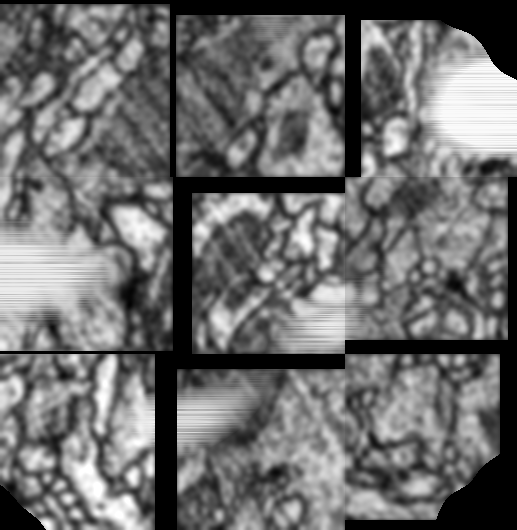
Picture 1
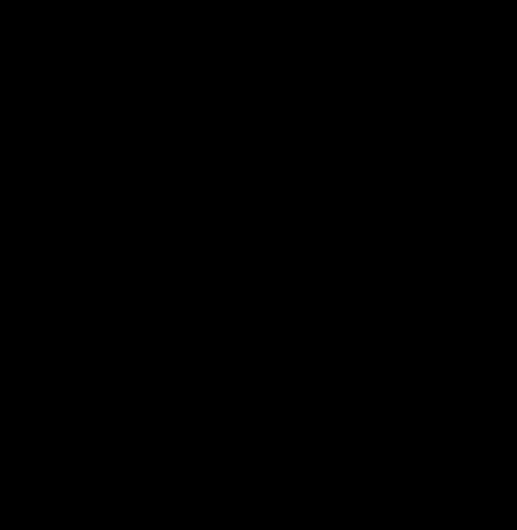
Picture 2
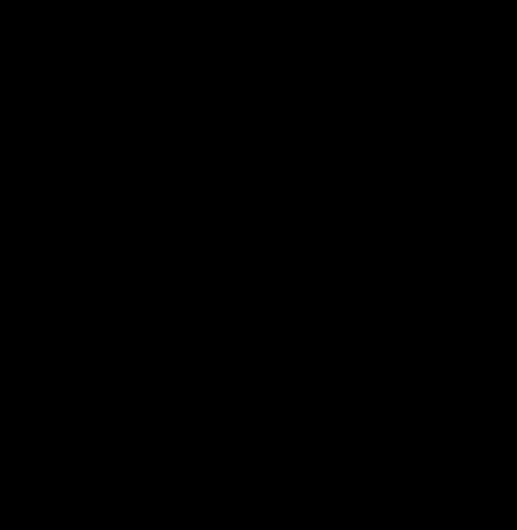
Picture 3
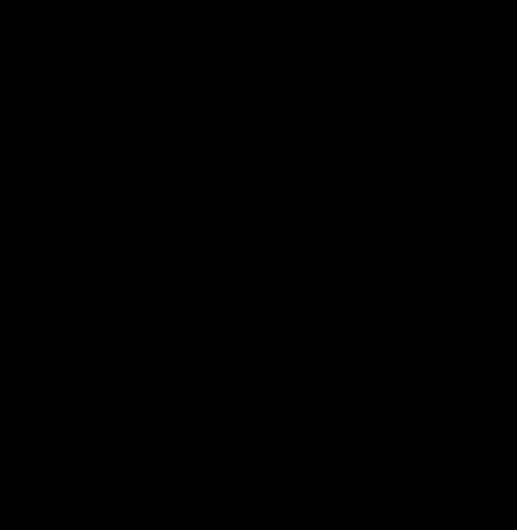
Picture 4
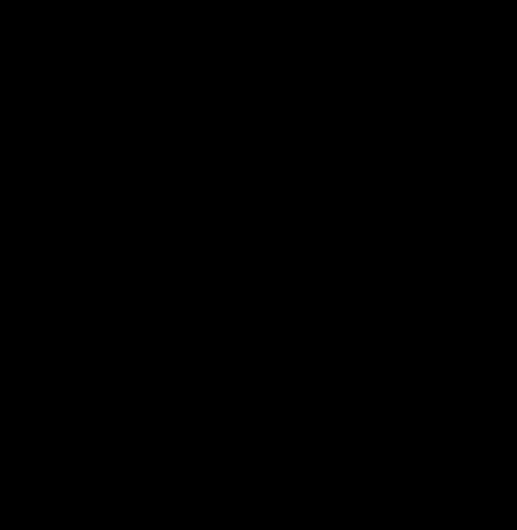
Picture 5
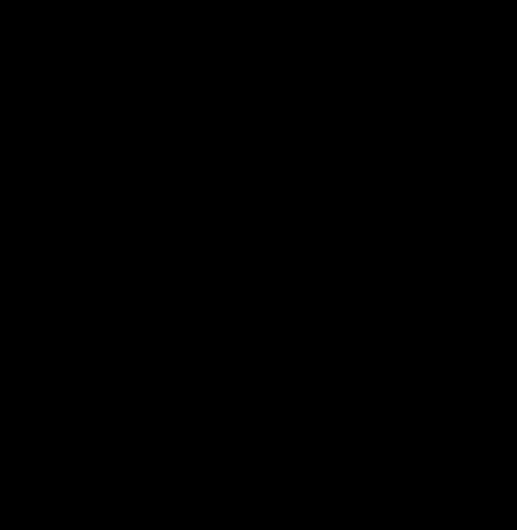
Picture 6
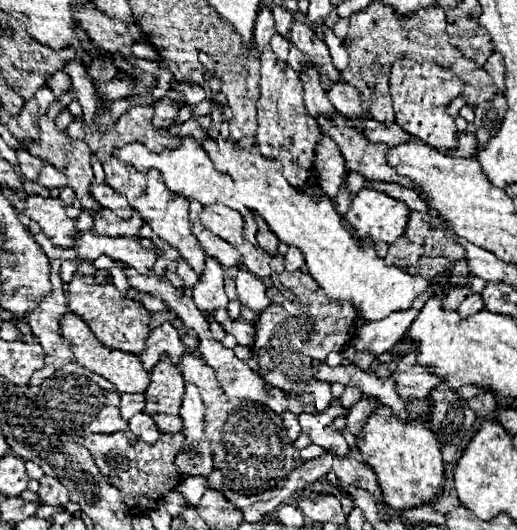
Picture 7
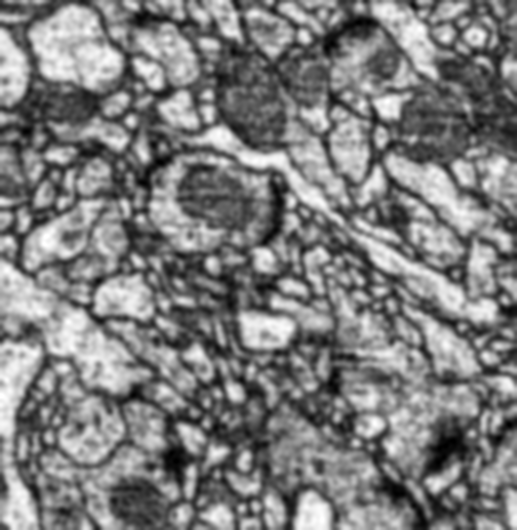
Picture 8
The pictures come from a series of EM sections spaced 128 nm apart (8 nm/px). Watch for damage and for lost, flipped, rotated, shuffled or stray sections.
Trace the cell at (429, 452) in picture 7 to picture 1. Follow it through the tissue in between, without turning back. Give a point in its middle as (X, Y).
(303, 157)

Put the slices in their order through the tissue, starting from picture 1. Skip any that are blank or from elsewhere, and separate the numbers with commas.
1, 7, 8

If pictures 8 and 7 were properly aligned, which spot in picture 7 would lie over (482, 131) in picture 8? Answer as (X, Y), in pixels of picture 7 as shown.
(27, 393)

